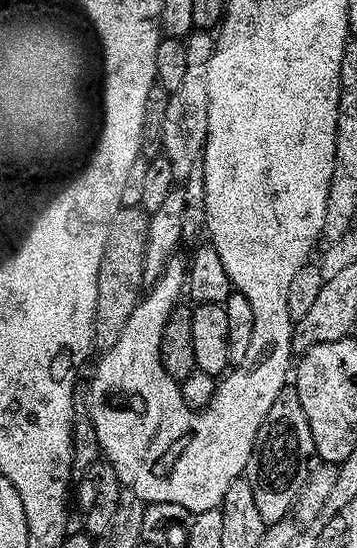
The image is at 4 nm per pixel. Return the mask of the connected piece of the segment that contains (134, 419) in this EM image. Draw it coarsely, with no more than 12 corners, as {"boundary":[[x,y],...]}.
{"boundary":[[169,258],[86,401],[146,504],[217,509],[278,392],[191,410],[160,359],[187,285]]}

